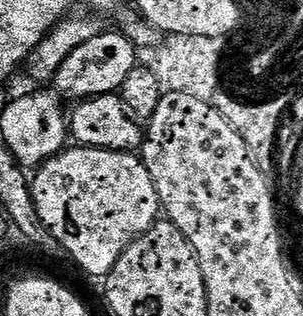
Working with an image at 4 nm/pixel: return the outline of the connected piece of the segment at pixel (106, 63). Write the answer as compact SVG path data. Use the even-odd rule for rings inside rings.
M105 29L100 35L91 37L91 41L83 41L83 45L79 45L75 53L63 61L63 65L59 65L51 80L51 87L60 91L63 98L73 99L72 101L120 92L123 81L127 81L127 73L139 66L139 51L138 48L133 48L133 43L127 36L120 35L125 33L117 31Z

